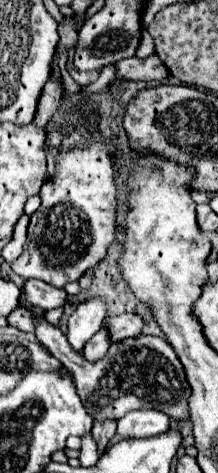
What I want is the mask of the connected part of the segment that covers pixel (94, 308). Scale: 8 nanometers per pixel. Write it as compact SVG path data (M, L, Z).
M90 300L80 304L68 318L66 340L72 344L74 352L82 352L84 344L104 326L106 304L102 300Z

